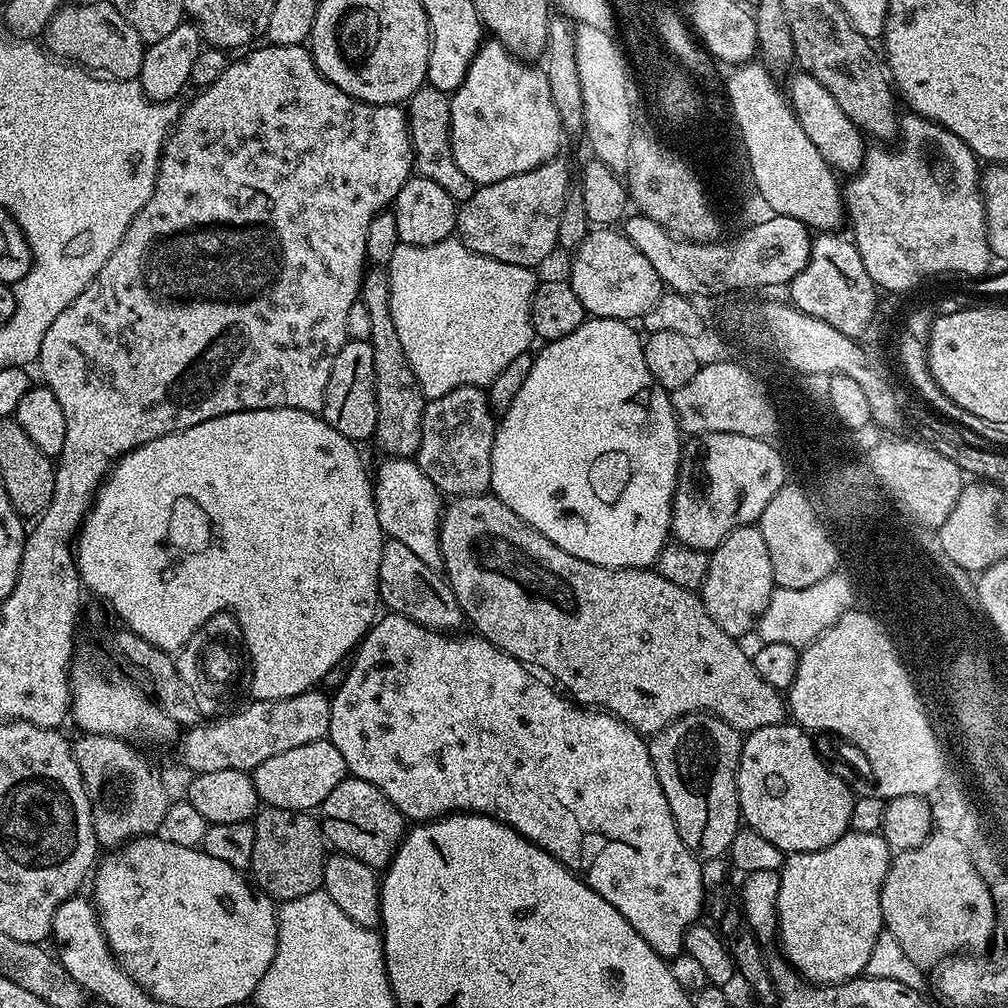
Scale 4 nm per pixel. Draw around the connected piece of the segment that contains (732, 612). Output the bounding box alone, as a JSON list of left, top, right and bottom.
[698,524,774,638]

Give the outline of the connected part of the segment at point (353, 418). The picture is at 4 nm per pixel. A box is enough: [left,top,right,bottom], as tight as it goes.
[322,338,378,442]

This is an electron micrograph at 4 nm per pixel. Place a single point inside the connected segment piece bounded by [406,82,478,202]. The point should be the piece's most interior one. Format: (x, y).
(428, 110)

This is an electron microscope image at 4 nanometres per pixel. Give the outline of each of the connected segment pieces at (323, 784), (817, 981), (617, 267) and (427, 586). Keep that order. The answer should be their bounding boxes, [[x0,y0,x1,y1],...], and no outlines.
[[250,738,350,812],[776,831,894,986],[570,226,662,322],[378,539,465,633]]

